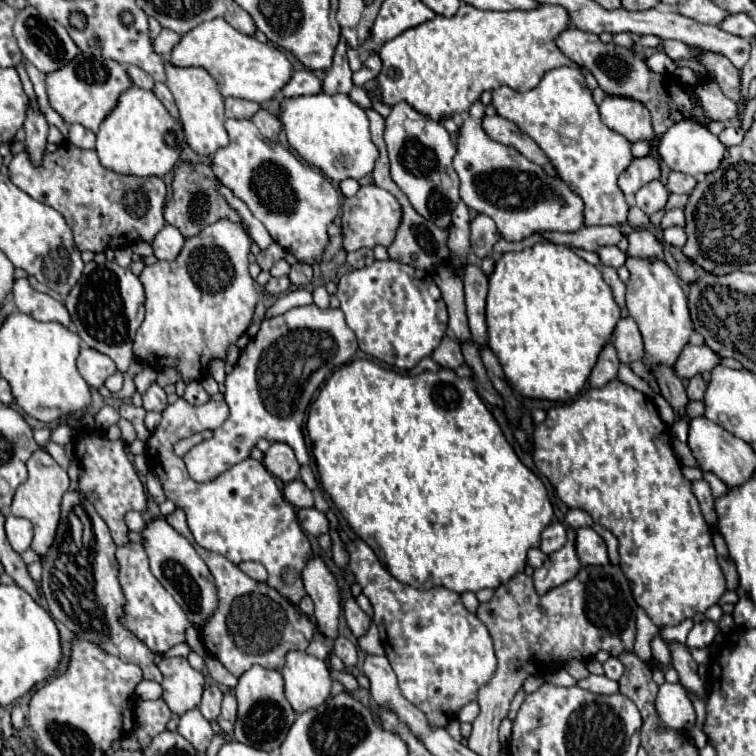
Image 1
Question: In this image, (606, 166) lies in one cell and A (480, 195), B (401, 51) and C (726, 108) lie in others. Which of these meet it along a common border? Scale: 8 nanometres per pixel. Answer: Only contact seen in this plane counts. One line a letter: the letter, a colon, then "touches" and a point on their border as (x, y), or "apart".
A: touches (577, 195)
B: touches (532, 87)
C: apart

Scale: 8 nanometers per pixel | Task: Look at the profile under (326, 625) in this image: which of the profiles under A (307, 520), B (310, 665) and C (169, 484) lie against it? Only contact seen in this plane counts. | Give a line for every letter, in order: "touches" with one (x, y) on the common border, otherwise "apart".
A: apart
B: apart
C: touches (301, 572)

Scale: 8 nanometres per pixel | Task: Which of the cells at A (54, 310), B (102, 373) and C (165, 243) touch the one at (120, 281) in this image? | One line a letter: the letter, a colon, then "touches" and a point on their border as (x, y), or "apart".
A: touches (68, 314)
B: touches (102, 353)
C: apart

